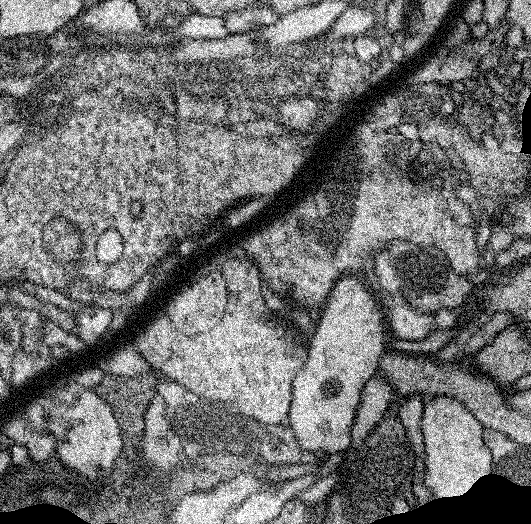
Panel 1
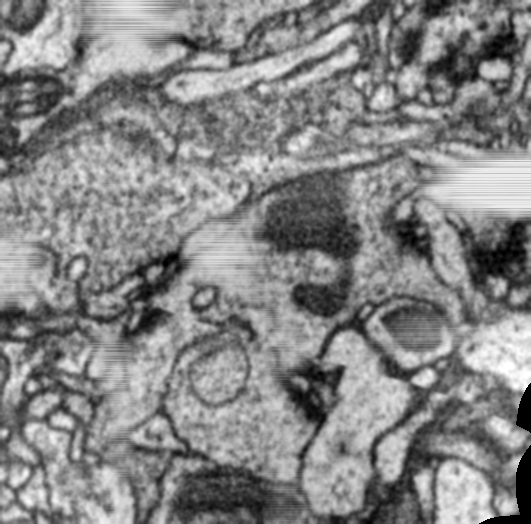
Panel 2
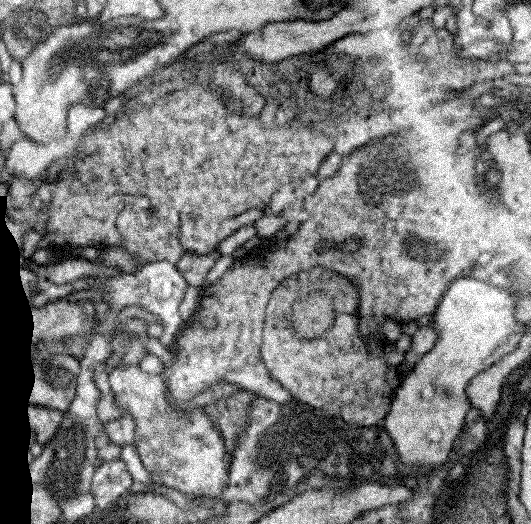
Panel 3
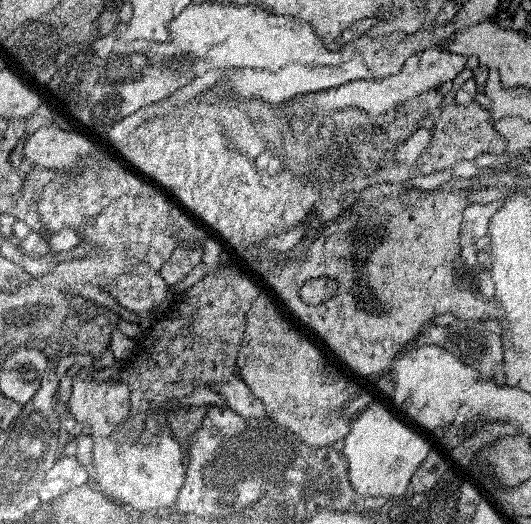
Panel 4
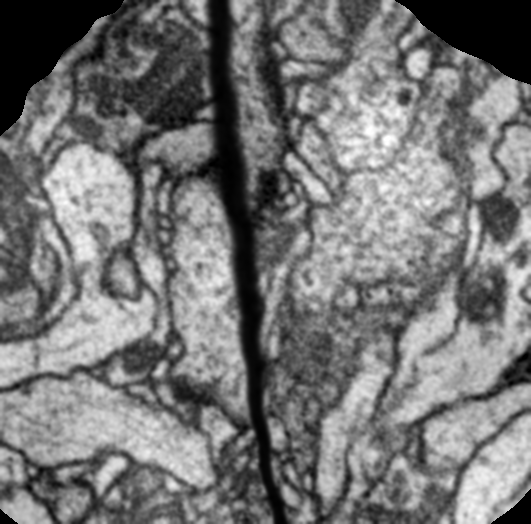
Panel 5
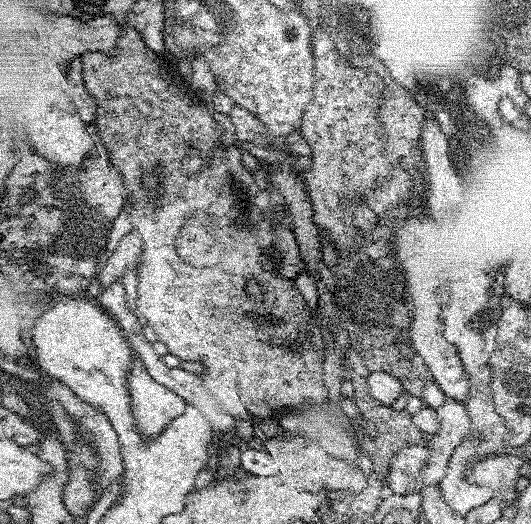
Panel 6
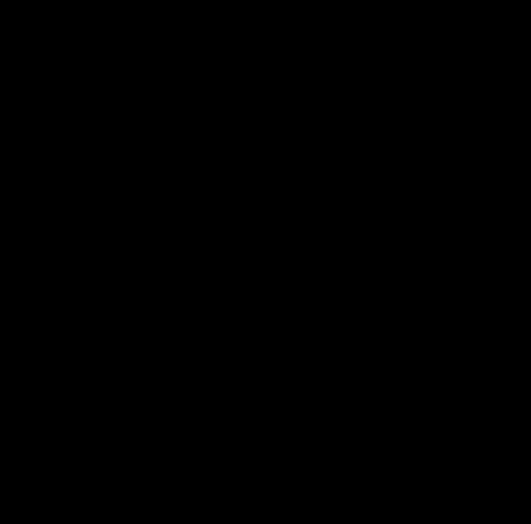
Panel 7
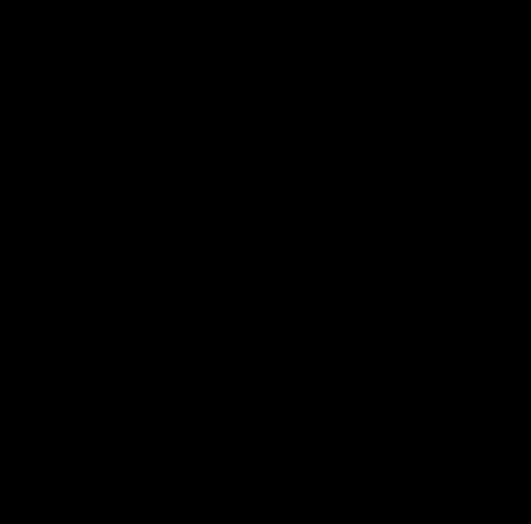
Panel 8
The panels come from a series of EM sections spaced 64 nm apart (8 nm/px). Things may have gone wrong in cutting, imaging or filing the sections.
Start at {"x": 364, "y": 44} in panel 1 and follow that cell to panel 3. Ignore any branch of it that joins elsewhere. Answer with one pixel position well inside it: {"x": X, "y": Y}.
{"x": 440, "y": 17}

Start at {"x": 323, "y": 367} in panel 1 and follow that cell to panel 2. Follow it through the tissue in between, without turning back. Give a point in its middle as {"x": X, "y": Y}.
{"x": 378, "y": 390}

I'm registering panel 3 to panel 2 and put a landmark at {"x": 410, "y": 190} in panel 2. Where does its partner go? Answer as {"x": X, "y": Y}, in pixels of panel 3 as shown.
{"x": 490, "y": 125}

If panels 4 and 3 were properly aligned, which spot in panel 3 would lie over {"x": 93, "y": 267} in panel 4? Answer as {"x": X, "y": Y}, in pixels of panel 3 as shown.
{"x": 114, "y": 270}

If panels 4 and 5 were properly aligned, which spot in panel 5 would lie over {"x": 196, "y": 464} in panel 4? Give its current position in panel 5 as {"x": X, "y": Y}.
{"x": 200, "y": 34}

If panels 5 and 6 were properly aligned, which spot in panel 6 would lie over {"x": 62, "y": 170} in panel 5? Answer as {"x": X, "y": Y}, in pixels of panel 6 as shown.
{"x": 47, "y": 347}

